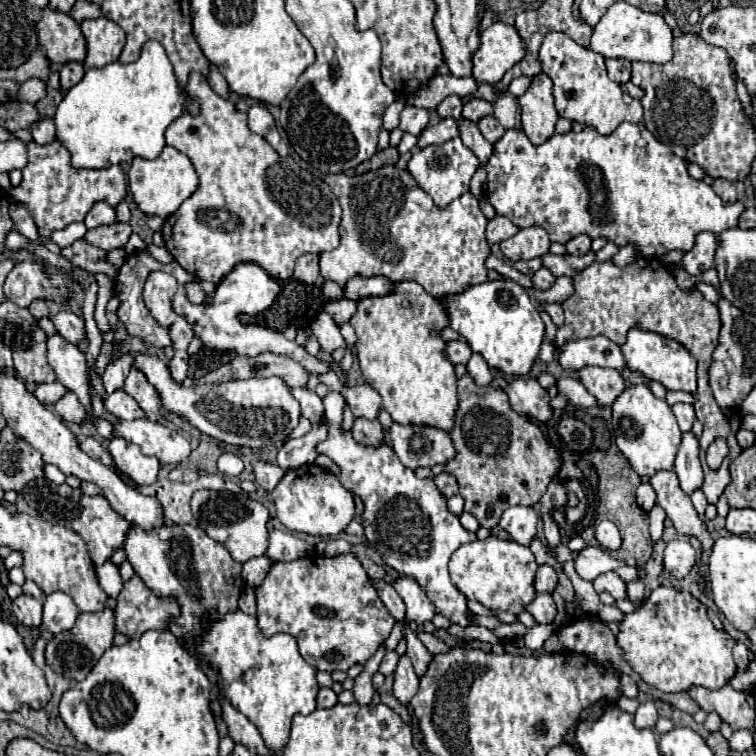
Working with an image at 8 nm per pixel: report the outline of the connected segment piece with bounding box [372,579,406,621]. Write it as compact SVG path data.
M382 579L372 581L372 585L378 589L378 595L380 595L382 603L386 605L386 609L390 611L390 615L396 621L406 621L406 607L404 607L404 601L400 599L400 595L396 593L396 589L392 585L386 585Z

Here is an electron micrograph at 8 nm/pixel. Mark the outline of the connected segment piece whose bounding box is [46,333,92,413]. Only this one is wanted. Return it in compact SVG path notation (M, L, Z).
M48 335L48 363L56 371L58 381L78 395L80 403L92 413L88 379L86 379L86 355L78 351L76 345L68 343L62 335Z

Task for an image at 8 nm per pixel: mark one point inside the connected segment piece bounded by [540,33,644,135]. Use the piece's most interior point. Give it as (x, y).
(583, 91)

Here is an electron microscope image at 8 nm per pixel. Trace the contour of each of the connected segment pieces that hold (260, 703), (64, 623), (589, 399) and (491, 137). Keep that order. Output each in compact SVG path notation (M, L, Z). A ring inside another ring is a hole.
M236 611L214 615L214 619L216 621L210 625L210 631L202 635L202 643L192 645L190 651L218 669L222 695L258 727L266 747L274 755L282 755L288 743L292 717L296 713L308 715L316 709L316 697L320 691L316 669L298 655L298 645L292 635L276 633L272 637L264 637L256 617Z
M58 591L54 595L46 595L44 601L44 629L52 635L58 635L62 631L68 631L74 627L78 617L76 603L70 599L70 595Z
M558 379L556 385L558 385L558 393L564 393L564 397L570 403L582 407L596 407L594 397L586 391L586 387L578 379Z
M486 117L480 121L480 131L482 135L490 141L490 143L496 143L502 135L504 135L504 127L494 119L494 117Z

